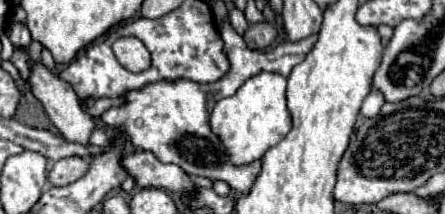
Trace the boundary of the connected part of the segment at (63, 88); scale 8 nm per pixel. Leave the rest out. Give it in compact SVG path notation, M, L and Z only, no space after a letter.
M32 61L32 75L28 77L28 83L30 83L32 95L36 99L40 99L40 103L44 105L50 121L58 127L62 137L68 139L68 141L74 141L74 143L88 145L88 137L90 137L90 133L94 129L94 121L92 121L92 117L86 111L82 111L76 91L64 79L60 79L50 69L46 69L42 61Z

